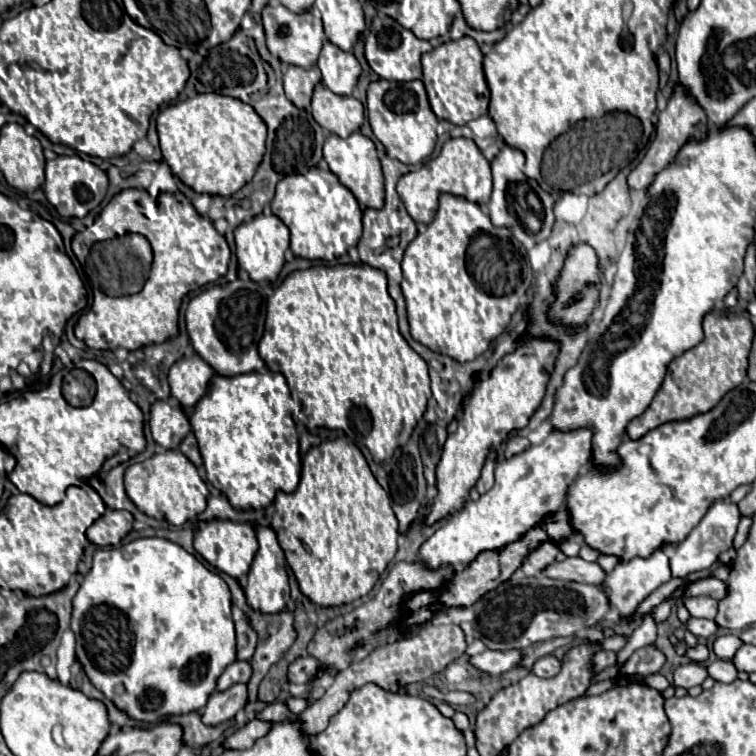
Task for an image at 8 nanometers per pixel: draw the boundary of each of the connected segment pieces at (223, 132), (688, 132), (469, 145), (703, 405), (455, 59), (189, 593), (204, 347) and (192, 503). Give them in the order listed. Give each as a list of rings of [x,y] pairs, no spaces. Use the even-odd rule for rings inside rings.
[[[200,93],[192,99],[168,105],[158,115],[158,137],[164,161],[172,173],[196,193],[234,195],[246,185],[266,151],[266,125],[258,113],[234,97]]]
[[[676,85],[666,111],[660,113],[660,121],[656,125],[656,139],[652,141],[652,145],[646,151],[646,157],[640,161],[640,165],[636,169],[632,169],[628,175],[628,187],[630,189],[646,189],[652,183],[652,179],[658,175],[658,171],[666,169],[674,161],[674,155],[678,155],[678,151],[688,141],[692,141],[692,139],[702,141],[702,139],[706,139],[706,135],[708,135],[706,113],[696,105],[696,101],[692,97],[686,95],[686,91],[680,85]]]
[[[466,137],[448,139],[440,151],[438,157],[424,163],[420,169],[410,171],[400,177],[398,181],[398,195],[410,213],[410,217],[416,223],[432,223],[436,209],[438,209],[438,197],[440,193],[452,193],[460,195],[472,203],[486,205],[492,193],[492,175],[490,175],[490,163],[480,153],[476,143]]]
[[[712,313],[706,315],[704,339],[668,365],[666,379],[658,389],[656,397],[652,399],[652,403],[648,405],[648,409],[640,417],[628,423],[628,429],[626,429],[628,437],[632,441],[638,441],[648,431],[660,427],[662,423],[692,419],[700,413],[714,409],[728,391],[732,391],[746,379],[752,339],[754,339],[754,327],[750,319],[746,317],[728,319],[728,317],[716,317]]]
[[[472,37],[448,41],[434,51],[424,53],[422,72],[431,109],[438,119],[450,121],[454,125],[466,125],[468,121],[488,113],[490,91],[482,71],[482,53]]]
[[[142,537],[142,539],[136,539],[122,547],[96,549],[92,569],[84,577],[80,589],[74,597],[72,631],[76,635],[76,657],[84,665],[84,671],[90,677],[90,681],[94,683],[94,687],[100,689],[108,699],[112,699],[118,709],[122,709],[130,717],[134,717],[138,721],[146,721],[146,723],[160,723],[168,715],[184,715],[190,711],[204,709],[208,703],[208,697],[216,691],[218,677],[230,663],[236,661],[236,631],[234,631],[234,621],[232,621],[232,595],[230,595],[226,581],[218,573],[208,571],[194,555],[190,555],[178,543],[172,543],[172,541],[160,539],[160,537]],[[120,685],[124,687],[122,693],[116,691]]]
[[[236,279],[232,283],[214,285],[198,293],[186,309],[186,329],[196,353],[210,363],[220,375],[242,375],[266,369],[258,355],[258,341],[264,333],[266,295],[252,279]]]
[[[180,449],[154,453],[150,459],[130,465],[124,473],[124,487],[142,513],[154,519],[166,519],[172,525],[182,525],[206,509],[208,487],[200,479],[196,465]]]

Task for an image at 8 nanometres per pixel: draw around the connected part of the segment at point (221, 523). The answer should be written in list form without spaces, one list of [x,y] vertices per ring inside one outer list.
[[[214,519],[208,521],[202,529],[196,531],[194,535],[194,549],[218,571],[230,575],[230,577],[242,577],[248,573],[250,563],[258,551],[258,541],[256,541],[256,533],[254,527],[248,523],[234,523],[234,521],[226,521],[226,519]]]

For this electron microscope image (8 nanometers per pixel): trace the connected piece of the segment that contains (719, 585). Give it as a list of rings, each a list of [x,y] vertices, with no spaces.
[[[716,577],[698,579],[698,581],[694,581],[686,589],[686,597],[688,595],[708,595],[712,599],[722,599],[722,595],[726,595],[726,583],[720,581],[720,579],[716,579]]]

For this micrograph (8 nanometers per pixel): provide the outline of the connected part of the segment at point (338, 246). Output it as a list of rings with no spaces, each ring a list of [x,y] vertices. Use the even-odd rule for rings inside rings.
[[[312,167],[302,175],[286,175],[276,187],[272,211],[290,229],[290,249],[296,257],[332,261],[356,245],[362,235],[362,209],[338,177],[320,167]]]

